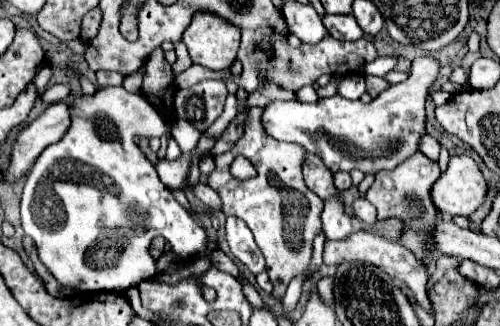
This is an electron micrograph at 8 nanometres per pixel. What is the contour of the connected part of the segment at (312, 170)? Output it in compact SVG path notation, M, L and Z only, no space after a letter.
M306 156L304 162L304 180L308 188L320 196L320 200L330 200L330 198L340 198L340 192L334 186L332 172L326 168L326 164L320 160L320 156Z

